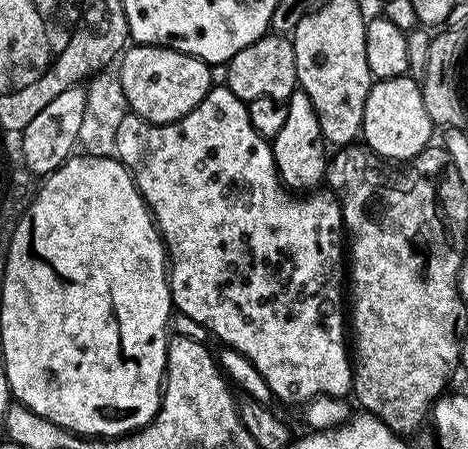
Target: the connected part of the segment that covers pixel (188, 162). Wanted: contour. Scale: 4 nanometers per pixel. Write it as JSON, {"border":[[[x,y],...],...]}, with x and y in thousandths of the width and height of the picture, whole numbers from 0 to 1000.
{"border":[[[457,192],[457,194],[451,194],[451,200],[449,200],[449,205],[447,205],[447,209],[444,209],[444,212],[440,212],[440,214],[438,214],[438,216],[436,216],[436,218],[434,218],[434,223],[432,223],[432,225],[429,225],[429,227],[425,227],[425,232],[421,232],[421,236],[417,236],[417,241],[412,241],[412,243],[410,243],[410,245],[408,245],[408,247],[406,247],[406,252],[402,252],[402,254],[400,254],[400,256],[397,256],[397,258],[395,258],[395,261],[393,261],[393,263],[385,263],[385,265],[382,265],[382,267],[372,267],[372,269],[368,269],[368,274],[365,274],[365,276],[325,276],[325,274],[321,274],[321,269],[316,269],[316,267],[312,267],[312,265],[310,265],[310,263],[308,263],[308,261],[303,261],[303,258],[295,258],[295,256],[288,256],[288,254],[274,254],[274,256],[269,256],[269,261],[267,261],[267,263],[265,263],[265,272],[256,272],[256,281],[254,281],[254,285],[250,285],[250,290],[248,290],[248,347],[250,347],[250,354],[254,354],[254,356],[259,356],[259,361],[261,361],[261,365],[263,365],[263,367],[265,367],[265,372],[267,372],[267,374],[269,374],[269,376],[271,376],[271,379],[274,379],[274,381],[278,381],[278,388],[280,388],[280,392],[284,392],[284,396],[286,396],[286,410],[288,410],[288,412],[291,412],[291,414],[293,414],[293,419],[295,419],[295,428],[297,428],[297,432],[299,432],[299,434],[301,434],[301,437],[303,437],[303,443],[306,443],[306,445],[310,445],[310,450],[312,450],[312,459],[314,459],[314,463],[318,463],[318,465],[321,465],[321,470],[323,470],[323,474],[325,474],[325,479],[327,479],[327,483],[329,483],[329,488],[331,488],[331,492],[333,492],[333,497],[335,497],[335,501],[338,501],[338,512],[340,512],[340,517],[344,517],[344,519],[346,519],[346,532],[348,532],[348,537],[350,537],[350,541],[353,541],[353,546],[355,546],[355,559],[357,559],[357,563],[359,563],[359,588],[361,588],[361,597],[359,597],[359,621],[361,621],[361,628],[363,628],[363,666],[365,666],[365,670],[368,670],[368,677],[370,677],[370,684],[372,684],[372,686],[374,686],[374,688],[378,688],[378,693],[380,693],[380,695],[391,695],[391,697],[393,697],[393,699],[402,699],[402,708],[410,708],[410,710],[412,710],[412,713],[415,713],[415,715],[417,715],[417,717],[427,717],[427,726],[436,726],[436,728],[438,728],[438,731],[440,731],[440,735],[442,735],[442,742],[447,742],[447,746],[449,746],[449,748],[451,748],[451,751],[457,751],[457,748],[468,748],[468,753],[470,753],[470,755],[474,755],[474,759],[472,759],[472,764],[474,764],[474,766],[476,766],[476,768],[481,768],[481,773],[487,773],[487,775],[502,775],[502,780],[506,780],[506,782],[509,782],[509,784],[511,784],[511,786],[513,786],[513,788],[521,788],[521,791],[524,791],[524,793],[526,793],[526,795],[528,795],[528,797],[530,797],[530,806],[538,806],[538,815],[547,815],[547,824],[556,824],[556,833],[558,833],[558,835],[560,835],[560,840],[562,840],[562,842],[564,842],[564,851],[573,851],[573,860],[575,860],[575,862],[577,862],[577,869],[579,869],[579,875],[583,875],[583,880],[585,880],[585,882],[588,882],[588,884],[592,884],[592,889],[594,889],[594,882],[596,882],[596,886],[598,886],[598,889],[603,889],[603,891],[647,891],[647,895],[660,895],[660,893],[665,893],[665,891],[669,891],[669,889],[671,889],[671,886],[673,886],[673,884],[679,884],[679,882],[720,882],[720,884],[737,884],[737,882],[739,882],[739,880],[741,880],[741,875],[746,875],[746,873],[748,873],[748,871],[750,871],[750,864],[752,864],[752,793],[750,793],[750,786],[748,786],[748,784],[746,784],[746,782],[744,782],[744,731],[741,731],[741,724],[739,724],[739,722],[737,722],[737,719],[735,719],[735,686],[733,686],[733,695],[731,695],[731,659],[733,659],[733,668],[735,668],[735,501],[733,501],[733,497],[731,497],[731,461],[729,461],[729,459],[724,459],[724,457],[722,457],[722,448],[720,448],[720,443],[716,443],[716,439],[714,439],[714,437],[712,437],[712,434],[705,434],[705,432],[694,432],[694,434],[697,434],[697,437],[671,437],[671,434],[679,434],[679,432],[667,432],[667,434],[660,434],[660,437],[667,437],[667,439],[662,439],[662,441],[660,441],[660,443],[658,443],[658,445],[620,445],[620,441],[618,441],[618,437],[615,437],[615,434],[620,434],[620,432],[618,432],[618,430],[615,430],[615,428],[613,428],[613,421],[611,421],[611,419],[609,419],[609,416],[607,416],[607,412],[605,412],[605,408],[603,408],[603,403],[600,403],[600,401],[596,401],[596,399],[594,399],[594,372],[592,372],[592,370],[590,370],[590,367],[585,367],[585,334],[583,334],[583,327],[581,327],[581,321],[579,321],[579,314],[573,314],[573,312],[566,312],[566,307],[564,307],[564,305],[560,305],[560,303],[558,303],[558,301],[556,301],[556,298],[547,298],[547,290],[545,290],[545,287],[543,287],[543,283],[541,283],[541,281],[538,281],[538,272],[536,272],[536,269],[534,269],[534,265],[532,265],[532,263],[530,263],[530,245],[528,245],[528,243],[526,243],[526,234],[528,234],[528,225],[524,225],[524,223],[515,223],[515,220],[513,220],[513,218],[504,218],[504,209],[496,209],[496,200],[494,200],[494,198],[491,198],[491,196],[485,196],[485,194],[481,194],[481,192],[468,192],[468,196],[466,196],[466,192]]]}

